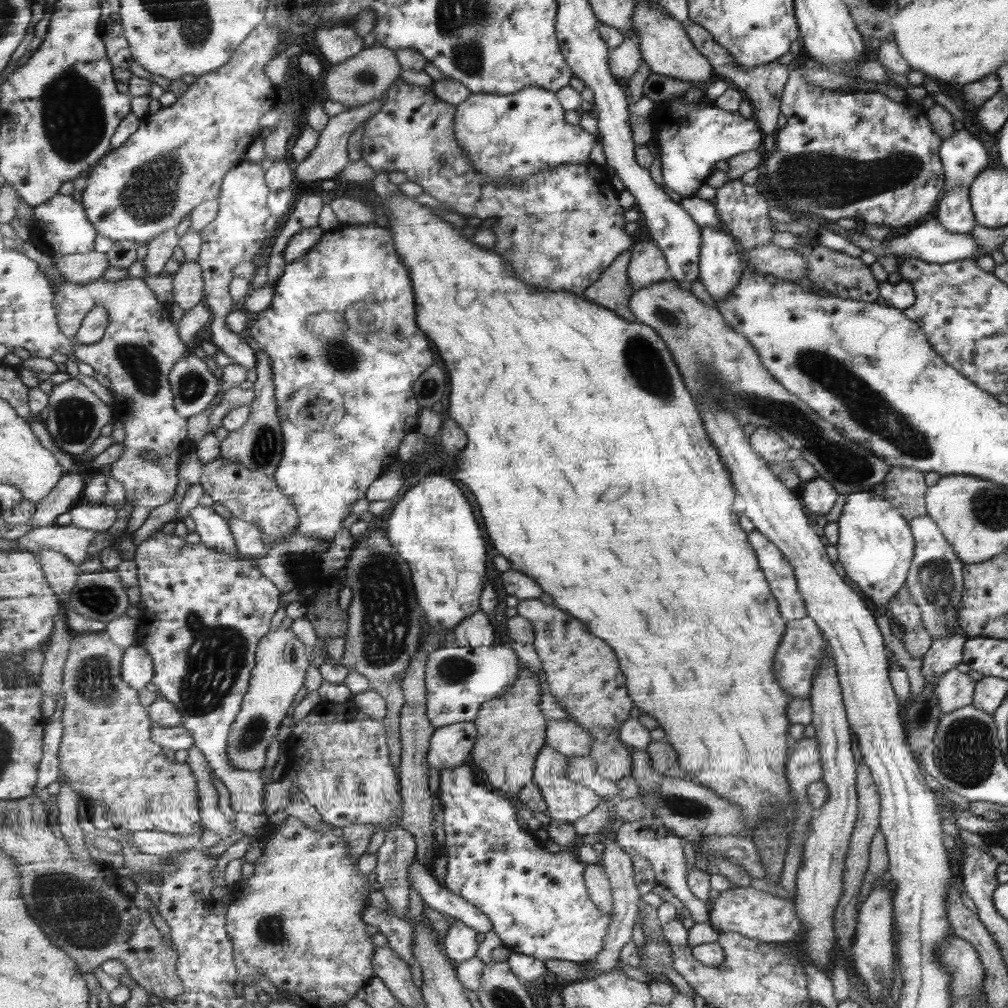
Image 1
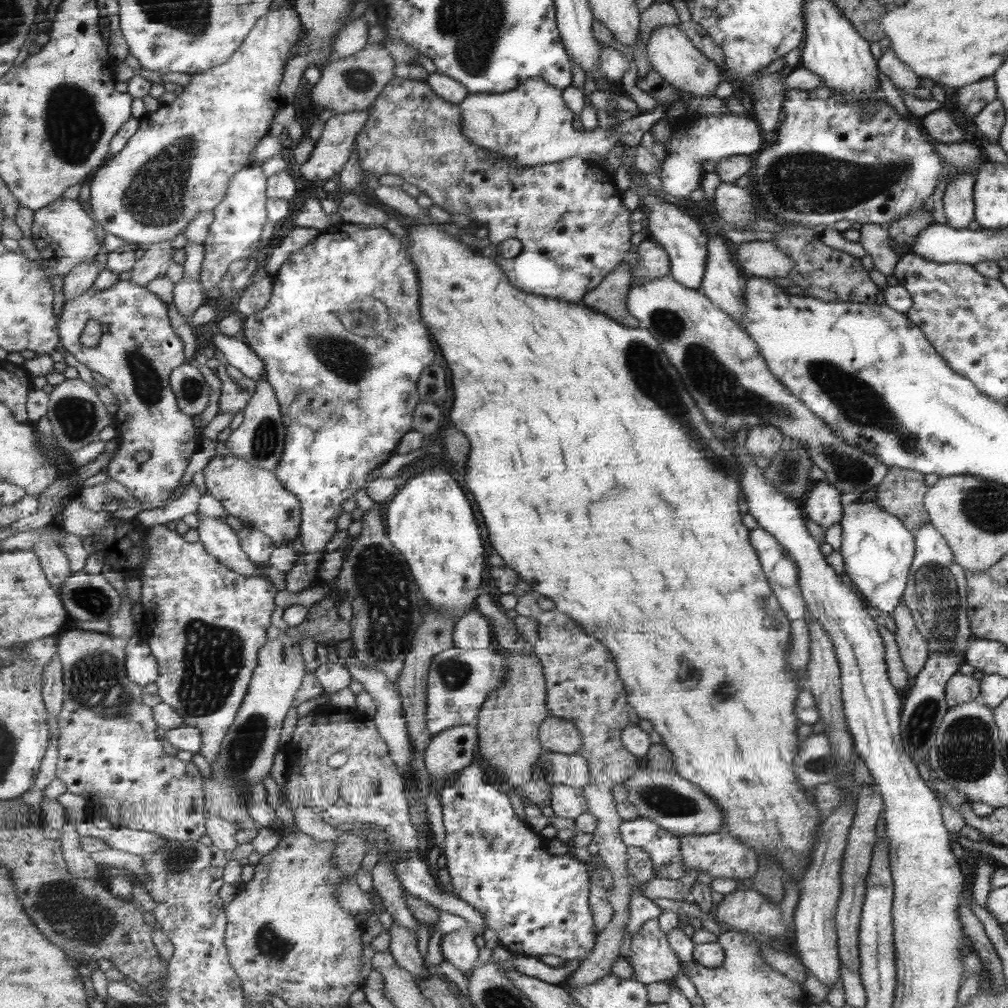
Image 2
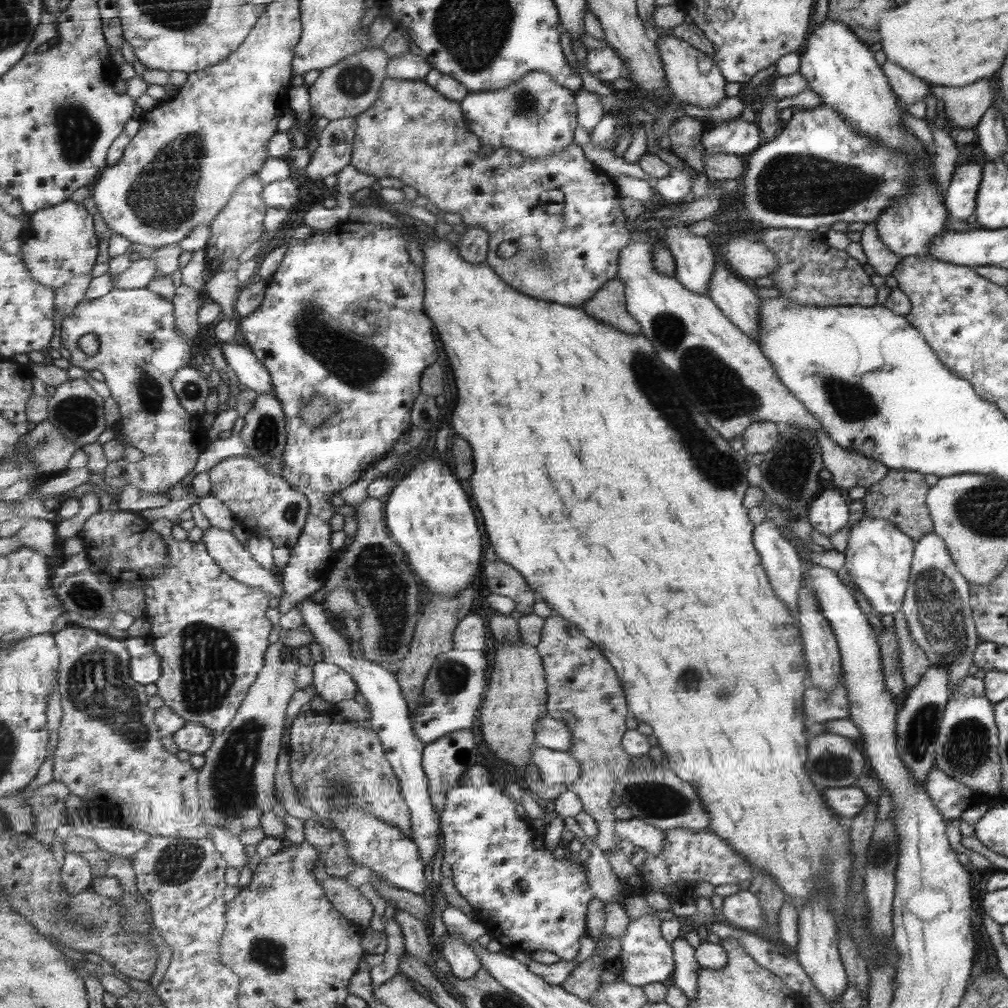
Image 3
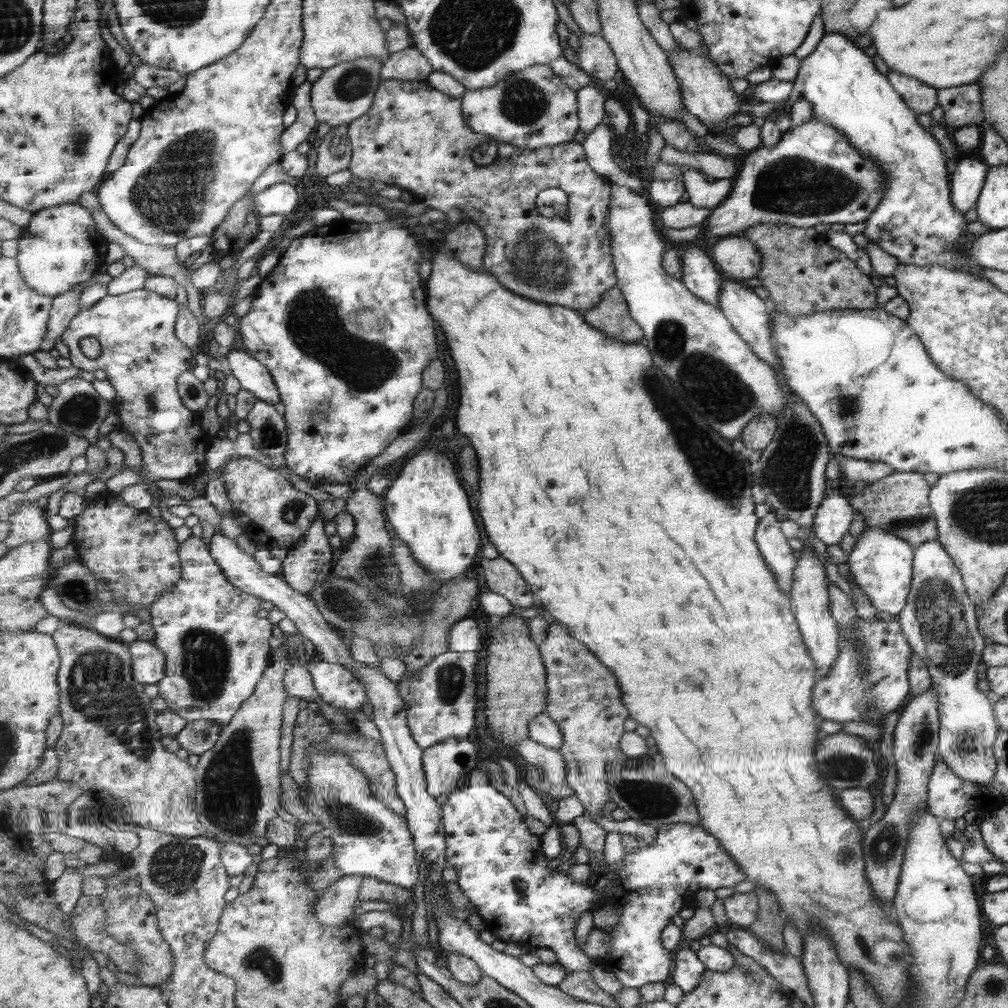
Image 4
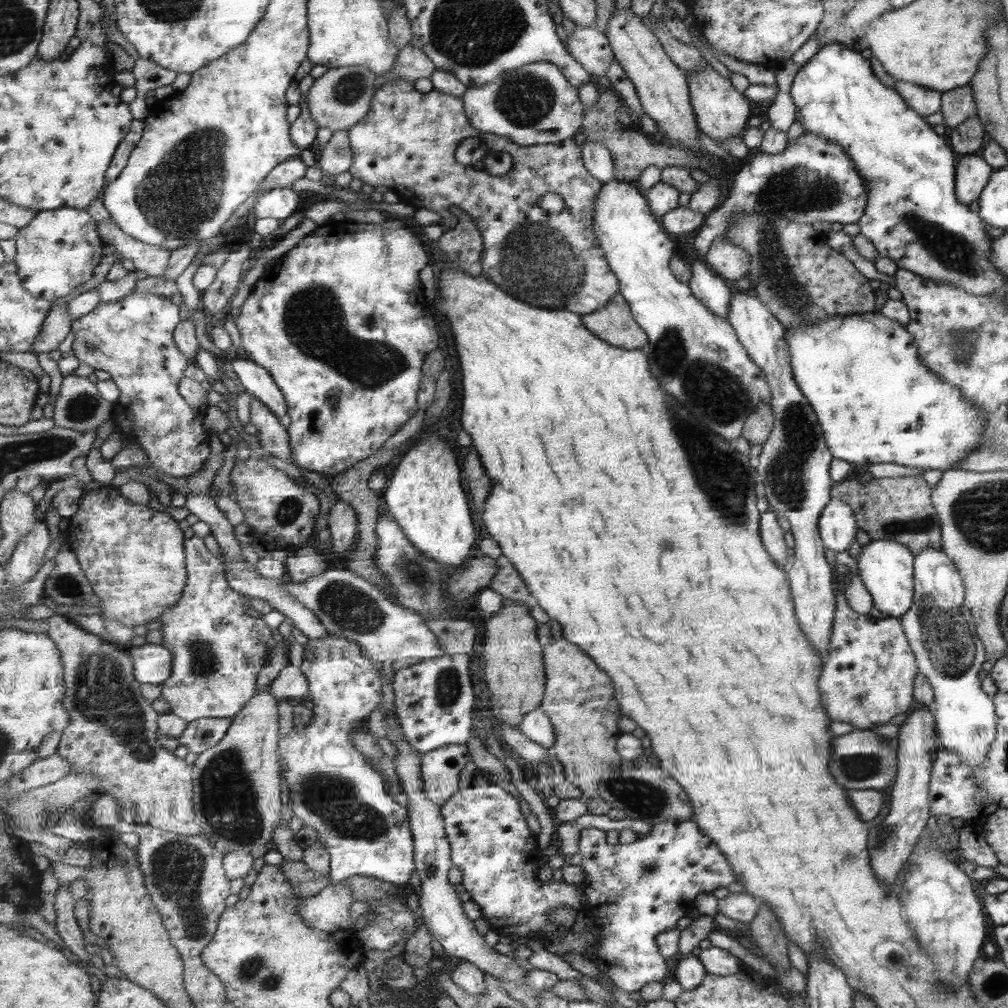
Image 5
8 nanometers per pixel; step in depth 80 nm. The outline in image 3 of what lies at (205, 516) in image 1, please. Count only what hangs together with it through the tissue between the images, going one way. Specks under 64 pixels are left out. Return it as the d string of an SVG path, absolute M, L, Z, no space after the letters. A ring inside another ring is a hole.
M212 525L206 529L202 542L207 546L209 555L225 572L239 582L259 587L272 597L279 598L281 594L285 594L283 583L275 575L275 571L263 568L241 544L241 540L233 536L233 532Z

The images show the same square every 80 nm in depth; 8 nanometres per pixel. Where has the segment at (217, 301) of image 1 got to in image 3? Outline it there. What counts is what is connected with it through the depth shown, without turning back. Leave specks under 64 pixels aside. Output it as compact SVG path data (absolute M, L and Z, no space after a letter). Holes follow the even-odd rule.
M256 174L245 177L232 196L232 200L216 216L215 222L210 224L212 235L205 249L207 251L207 266L211 273L219 273L225 262L245 254L245 250L249 250L249 246L255 244L263 236L263 232L266 231L265 219L268 207L264 199L263 180ZM239 341L219 343L224 358L237 374L241 388L250 388L258 395L271 393L276 396L272 374L268 366L246 344Z

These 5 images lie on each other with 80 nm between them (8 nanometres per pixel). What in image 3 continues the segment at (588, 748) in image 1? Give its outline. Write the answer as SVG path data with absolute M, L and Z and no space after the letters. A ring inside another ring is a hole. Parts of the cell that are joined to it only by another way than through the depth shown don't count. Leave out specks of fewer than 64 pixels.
M546 715L536 731L537 745L550 750L571 751L574 734L568 724Z

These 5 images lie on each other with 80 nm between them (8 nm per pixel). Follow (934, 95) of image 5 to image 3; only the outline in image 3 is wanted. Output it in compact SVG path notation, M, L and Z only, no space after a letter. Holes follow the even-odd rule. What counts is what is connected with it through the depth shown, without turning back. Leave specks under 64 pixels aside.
M887 59L881 64L881 69L901 103L905 103L907 107L919 101L924 103L925 95L930 93L927 83Z

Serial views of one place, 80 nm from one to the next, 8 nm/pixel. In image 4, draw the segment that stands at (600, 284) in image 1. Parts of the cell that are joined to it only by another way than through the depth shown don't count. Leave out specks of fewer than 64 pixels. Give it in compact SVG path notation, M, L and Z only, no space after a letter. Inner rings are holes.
M619 286L605 291L598 305L583 315L590 325L614 339L633 344L644 340L643 327L632 317Z

